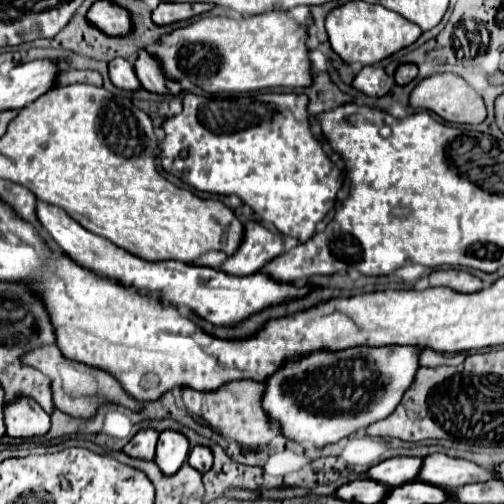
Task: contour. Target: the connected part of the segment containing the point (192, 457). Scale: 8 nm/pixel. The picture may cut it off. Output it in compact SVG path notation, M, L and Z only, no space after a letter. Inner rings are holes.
M205 446L191 448L191 454L189 454L189 466L191 468L205 474L211 470L211 464L213 464L213 454L209 448L205 448Z

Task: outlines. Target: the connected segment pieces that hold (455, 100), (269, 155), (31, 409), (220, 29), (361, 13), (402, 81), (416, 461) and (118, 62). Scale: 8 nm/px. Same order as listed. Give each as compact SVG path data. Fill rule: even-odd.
M435 74L419 82L417 88L411 92L411 106L435 112L451 124L481 124L487 118L483 98L457 74Z
M185 94L183 98L183 112L167 118L161 126L165 130L165 138L159 144L159 158L165 172L177 176L179 180L187 182L191 188L209 192L209 194L221 194L221 196L239 196L257 216L261 222L271 222L275 228L291 238L297 238L299 242L307 242L315 234L315 226L325 218L325 214L335 206L337 192L341 188L341 170L327 158L327 154L321 150L321 142L313 138L309 130L309 114L307 114L307 96L305 94L241 94L241 96L195 96Z
M17 398L5 408L5 426L11 438L45 436L51 428L51 418L31 398Z
M283 10L249 18L201 18L161 38L155 58L171 80L193 78L205 92L257 92L263 88L307 88L313 84L307 48L307 26L295 22Z
M347 2L339 10L341 10L339 16L335 16L333 12L327 16L325 26L327 26L331 48L341 56L345 64L359 62L361 66L375 66L381 60L389 58L391 54L399 52L401 48L411 46L421 36L419 26L415 26L413 22L407 22L403 16L379 4Z
M403 64L403 66L399 66L397 72L395 72L395 82L397 82L399 86L405 86L405 84L409 84L415 76L417 76L417 66L415 66L415 64Z
M397 456L379 462L377 466L369 468L365 472L365 478L375 480L387 488L401 486L407 482L413 482L419 474L421 468L421 458L411 458L411 456Z
M113 58L109 62L109 76L111 76L111 82L121 90L133 92L133 90L137 90L141 86L133 66L125 58Z

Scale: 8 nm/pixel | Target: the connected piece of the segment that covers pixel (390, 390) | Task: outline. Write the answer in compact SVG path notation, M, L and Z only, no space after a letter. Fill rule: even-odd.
M357 346L341 352L315 352L299 362L289 362L267 378L263 408L273 422L281 424L287 440L311 440L315 446L333 444L395 410L419 368L417 354L419 348L413 346Z

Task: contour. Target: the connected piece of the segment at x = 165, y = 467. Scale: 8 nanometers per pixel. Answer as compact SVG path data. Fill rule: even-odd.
M165 430L159 434L155 464L159 466L163 476L173 476L187 460L187 454L189 454L189 442L183 434L175 430Z

